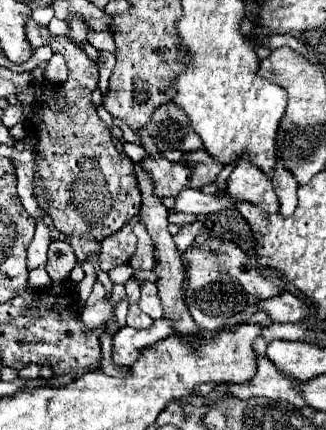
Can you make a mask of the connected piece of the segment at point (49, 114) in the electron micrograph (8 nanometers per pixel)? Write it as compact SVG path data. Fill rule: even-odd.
M31 17L26 22L26 36L32 47L40 47L48 41L52 51L64 55L68 65L64 97L68 99L70 111L56 113L52 109L42 109L42 121L32 125L32 129L36 129L32 133L38 137L34 187L36 191L38 187L46 189L44 195L50 199L52 221L58 231L102 241L138 213L140 189L136 187L132 161L116 151L106 123L98 117L96 107L90 101L92 91L98 87L98 65L90 61L80 47L68 43L66 37L52 37L48 29L36 25Z

